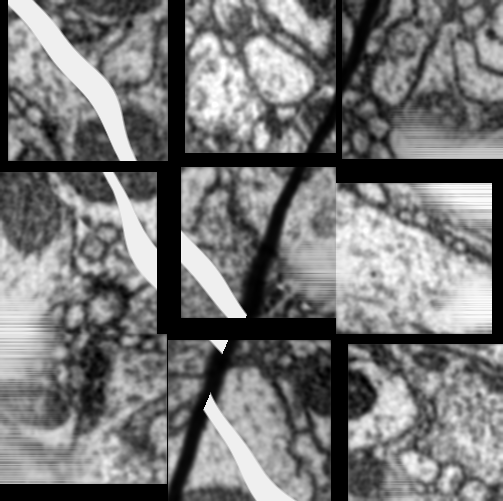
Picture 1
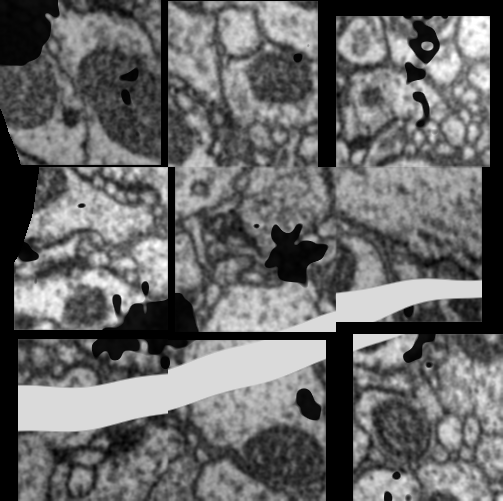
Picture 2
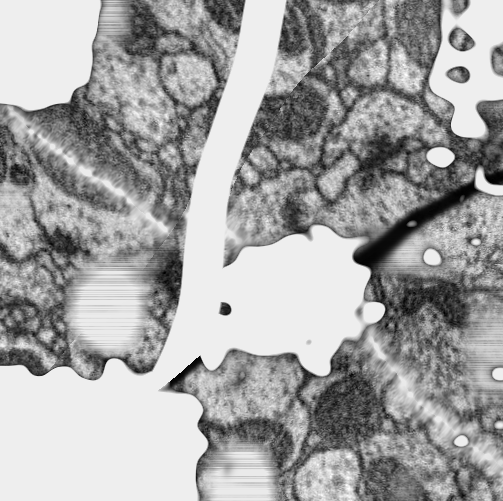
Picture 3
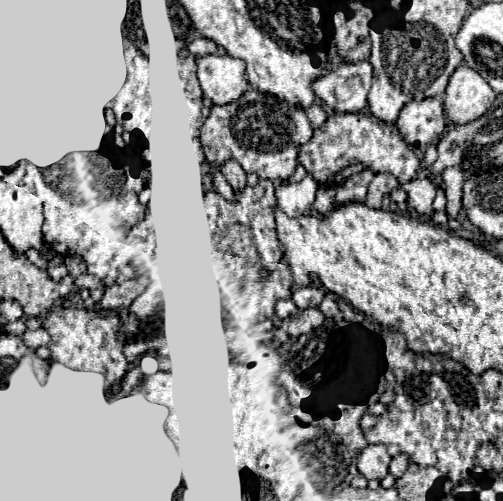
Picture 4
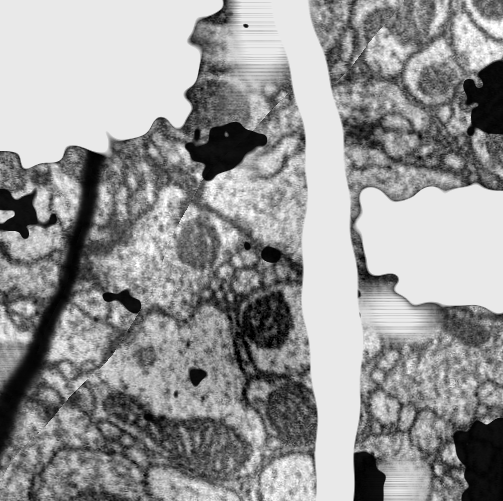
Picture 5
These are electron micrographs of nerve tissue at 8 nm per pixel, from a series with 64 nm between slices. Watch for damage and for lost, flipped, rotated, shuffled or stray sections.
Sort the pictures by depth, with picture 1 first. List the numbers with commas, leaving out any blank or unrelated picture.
1, 5, 3, 4, 2

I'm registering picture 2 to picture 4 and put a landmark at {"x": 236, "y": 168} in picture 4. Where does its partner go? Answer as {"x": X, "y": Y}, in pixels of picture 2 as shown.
{"x": 259, "y": 124}

